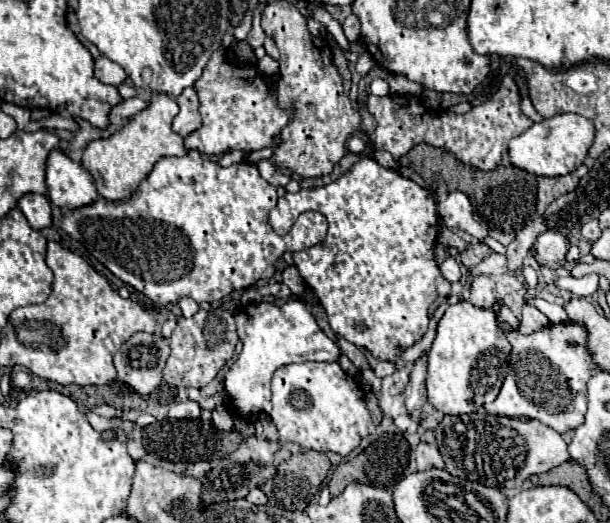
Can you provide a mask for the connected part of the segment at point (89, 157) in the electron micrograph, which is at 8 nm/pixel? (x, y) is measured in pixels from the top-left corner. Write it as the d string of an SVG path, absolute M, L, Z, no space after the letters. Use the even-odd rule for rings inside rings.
M154 96L150 106L138 112L130 124L106 140L94 140L86 146L82 166L92 174L98 194L110 202L122 202L138 188L138 184L152 172L154 164L164 156L186 154L184 138L172 130L172 120L178 114L178 104L170 96Z

